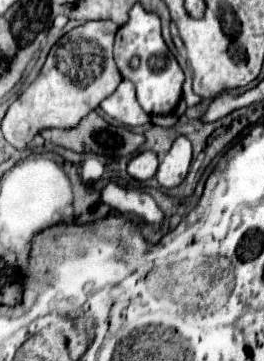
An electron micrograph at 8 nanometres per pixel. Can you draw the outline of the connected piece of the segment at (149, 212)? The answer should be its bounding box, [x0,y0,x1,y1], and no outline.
[100,181,164,225]

